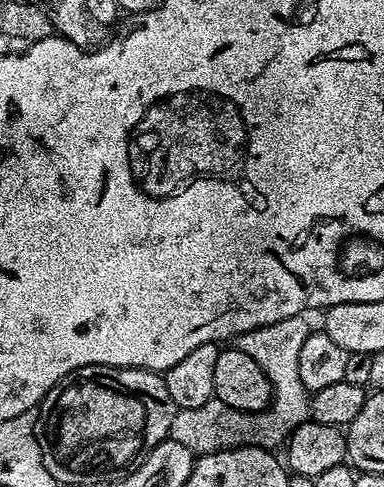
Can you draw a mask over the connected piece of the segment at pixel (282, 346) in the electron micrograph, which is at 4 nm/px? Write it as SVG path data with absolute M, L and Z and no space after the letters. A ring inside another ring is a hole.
M306 315L290 316L279 322L249 330L237 337L237 347L265 374L271 383L271 403L264 412L242 412L212 399L203 408L178 409L173 418L170 439L181 442L189 451L202 454L221 448L265 448L275 450L290 437L296 428L306 424L311 414L311 396L305 382L301 382L301 346L313 331Z

